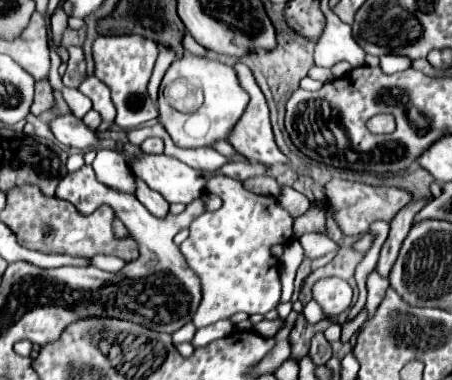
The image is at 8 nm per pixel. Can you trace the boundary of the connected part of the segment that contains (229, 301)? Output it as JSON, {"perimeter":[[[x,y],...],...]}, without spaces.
{"perimeter":[[[223,175],[211,179],[207,191],[219,195],[223,205],[219,211],[199,215],[189,227],[189,237],[181,243],[181,253],[203,285],[203,299],[193,315],[197,329],[229,319],[239,311],[265,315],[277,307],[281,297],[279,259],[271,255],[271,247],[287,245],[293,239],[293,217],[277,199],[255,195],[243,189],[239,181]]]}

